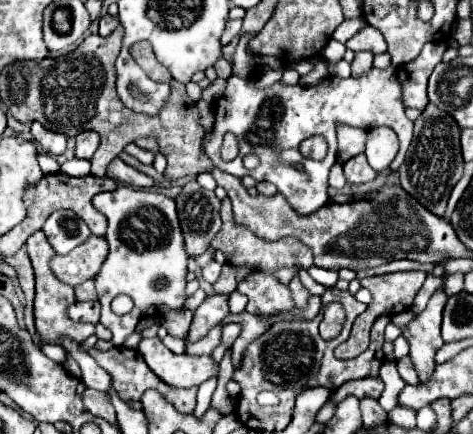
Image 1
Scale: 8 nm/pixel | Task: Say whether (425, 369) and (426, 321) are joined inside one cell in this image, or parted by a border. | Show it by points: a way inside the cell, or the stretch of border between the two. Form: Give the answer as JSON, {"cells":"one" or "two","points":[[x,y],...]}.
{"cells":"one","points":[[422,345]]}

